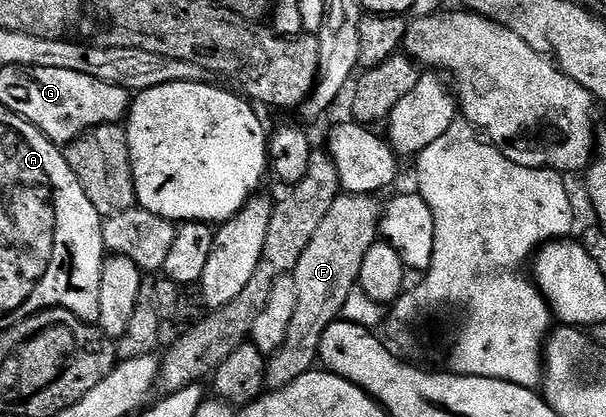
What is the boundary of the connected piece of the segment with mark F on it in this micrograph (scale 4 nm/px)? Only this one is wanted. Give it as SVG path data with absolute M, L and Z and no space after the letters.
M340 194L333 206L329 206L329 214L321 218L321 226L317 226L317 234L313 234L309 246L305 246L305 254L301 254L293 273L297 286L297 310L293 310L285 342L266 357L265 384L268 389L289 386L289 382L316 367L321 334L325 334L332 322L340 319L346 299L359 283L361 262L380 235L381 204L375 200L378 199L371 194Z

